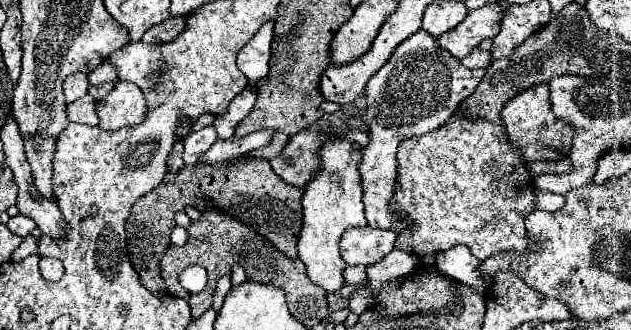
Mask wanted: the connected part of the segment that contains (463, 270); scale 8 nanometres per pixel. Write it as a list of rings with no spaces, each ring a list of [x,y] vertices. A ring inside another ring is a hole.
[[[458,244],[456,248],[446,250],[444,254],[438,256],[438,270],[450,276],[452,280],[458,280],[470,288],[474,288],[478,294],[486,294],[486,280],[482,280],[480,266],[482,260],[472,256],[470,248]]]

